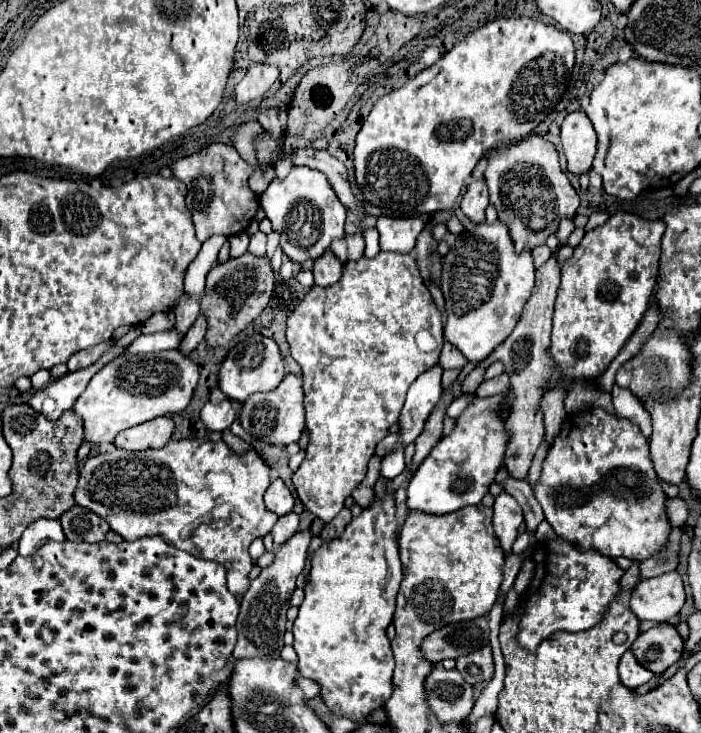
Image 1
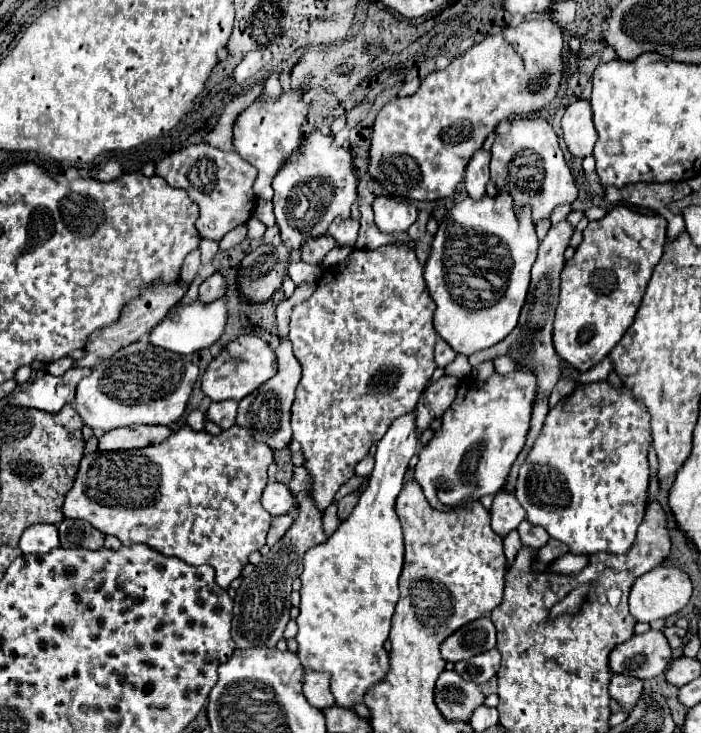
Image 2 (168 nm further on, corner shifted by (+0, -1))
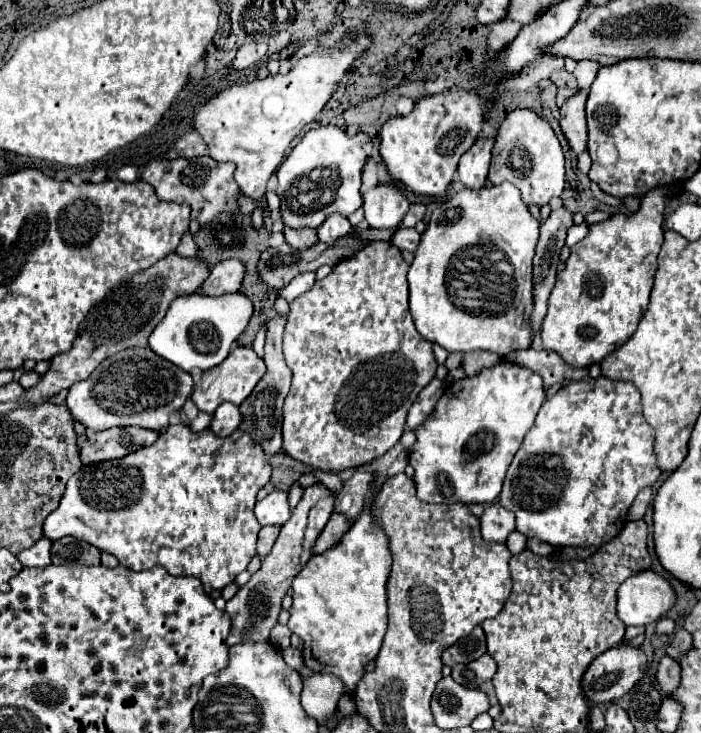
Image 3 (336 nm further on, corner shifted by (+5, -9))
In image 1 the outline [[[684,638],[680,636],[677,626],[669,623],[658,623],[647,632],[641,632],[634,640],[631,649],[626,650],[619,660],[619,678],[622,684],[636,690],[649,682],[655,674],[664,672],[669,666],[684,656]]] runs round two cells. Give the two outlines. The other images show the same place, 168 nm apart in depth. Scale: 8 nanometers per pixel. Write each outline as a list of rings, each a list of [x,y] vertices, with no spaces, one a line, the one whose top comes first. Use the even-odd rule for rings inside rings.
[[[658,623],[651,630],[641,632],[631,649],[642,666],[650,669],[651,673],[660,674],[685,655],[684,644],[677,626]]]
[[[632,649],[626,650],[620,657],[619,678],[624,686],[636,690],[639,686],[649,682],[654,675],[650,669],[638,662]]]

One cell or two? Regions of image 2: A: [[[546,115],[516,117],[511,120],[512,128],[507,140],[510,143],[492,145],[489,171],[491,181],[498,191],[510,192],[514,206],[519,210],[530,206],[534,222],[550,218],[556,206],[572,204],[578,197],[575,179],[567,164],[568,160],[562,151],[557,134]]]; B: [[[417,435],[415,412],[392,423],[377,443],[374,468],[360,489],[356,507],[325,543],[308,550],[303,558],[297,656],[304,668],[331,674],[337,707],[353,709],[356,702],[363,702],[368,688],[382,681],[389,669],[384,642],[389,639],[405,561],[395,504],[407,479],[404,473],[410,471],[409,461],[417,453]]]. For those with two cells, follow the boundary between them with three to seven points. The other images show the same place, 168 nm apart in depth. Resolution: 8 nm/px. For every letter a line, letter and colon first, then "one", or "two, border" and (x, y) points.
A: one
B: one

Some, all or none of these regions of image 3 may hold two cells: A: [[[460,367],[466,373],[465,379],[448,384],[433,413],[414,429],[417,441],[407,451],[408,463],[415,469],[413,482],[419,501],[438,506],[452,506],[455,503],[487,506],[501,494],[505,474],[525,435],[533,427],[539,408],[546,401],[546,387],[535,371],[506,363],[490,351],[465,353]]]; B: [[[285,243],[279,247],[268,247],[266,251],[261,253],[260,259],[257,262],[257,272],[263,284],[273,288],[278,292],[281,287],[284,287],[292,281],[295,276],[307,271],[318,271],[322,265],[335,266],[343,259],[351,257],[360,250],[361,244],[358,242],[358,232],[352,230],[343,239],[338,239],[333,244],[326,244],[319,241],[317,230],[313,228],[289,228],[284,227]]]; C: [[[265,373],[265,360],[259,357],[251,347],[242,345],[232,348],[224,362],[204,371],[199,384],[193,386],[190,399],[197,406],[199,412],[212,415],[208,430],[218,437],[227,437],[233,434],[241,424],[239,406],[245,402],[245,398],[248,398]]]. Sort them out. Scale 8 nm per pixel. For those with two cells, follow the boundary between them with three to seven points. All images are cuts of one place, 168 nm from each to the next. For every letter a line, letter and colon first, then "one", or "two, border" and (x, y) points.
A: two, border (501, 360), (489, 368), (484, 368), (476, 374), (466, 377)
B: two, border (319, 241), (302, 250), (297, 250), (285, 242)
C: two, border (238, 406), (232, 402), (224, 401), (212, 414)

